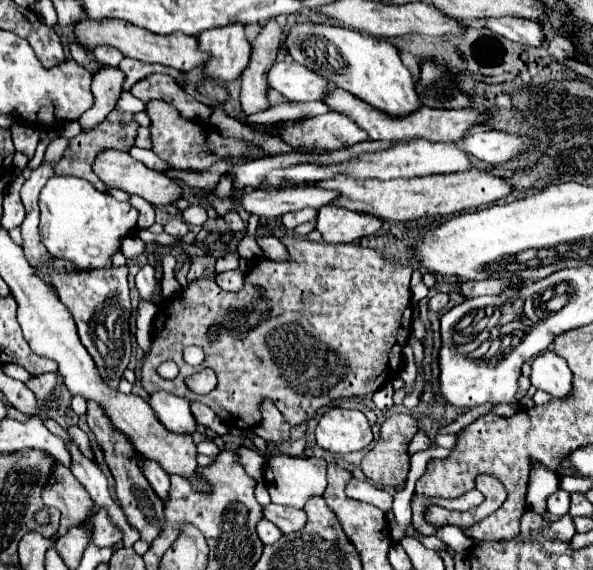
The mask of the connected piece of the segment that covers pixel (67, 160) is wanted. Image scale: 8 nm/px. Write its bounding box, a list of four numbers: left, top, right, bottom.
[55,111,137,191]

